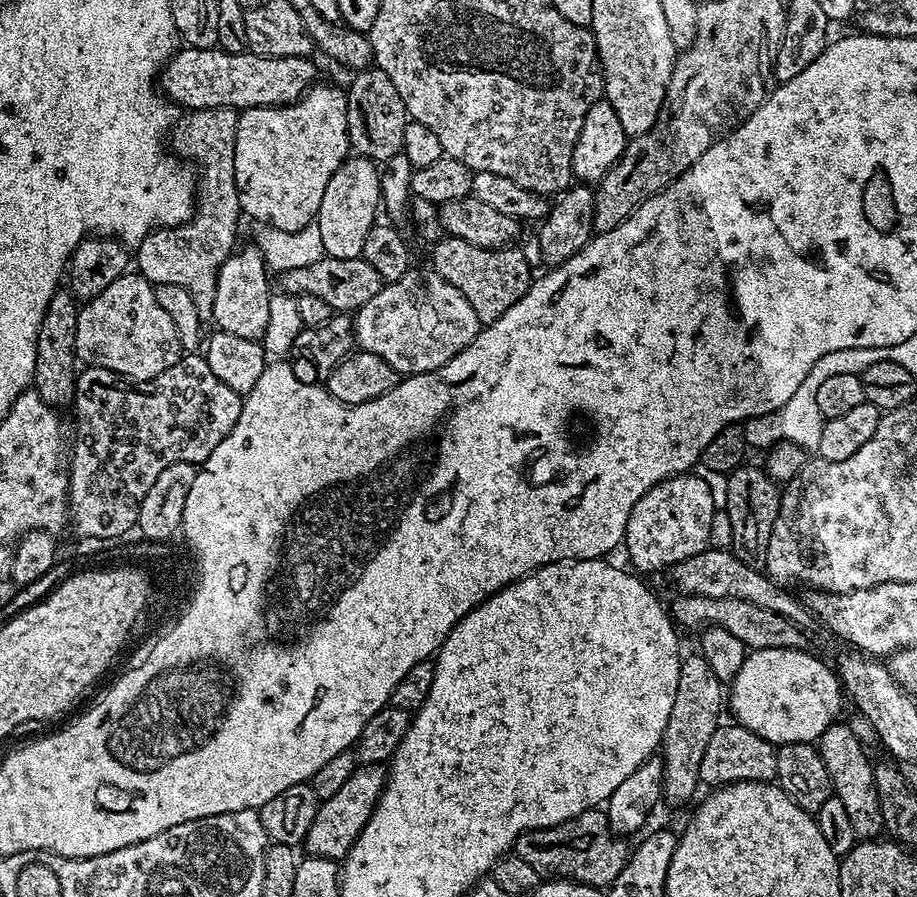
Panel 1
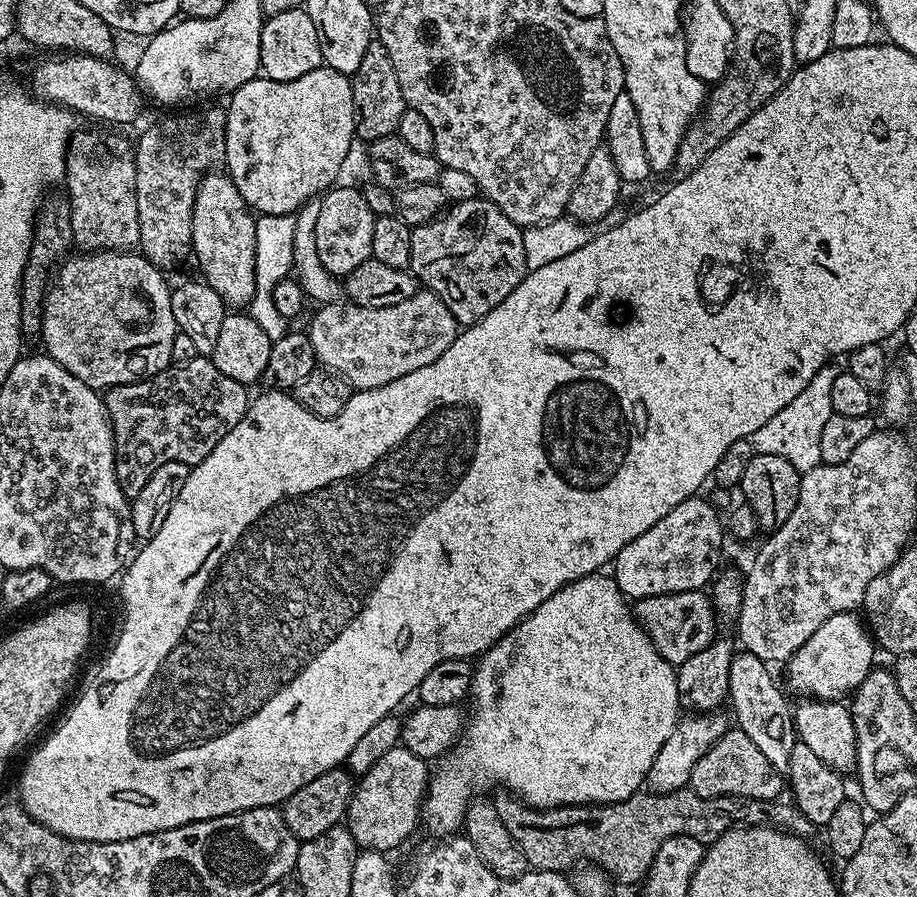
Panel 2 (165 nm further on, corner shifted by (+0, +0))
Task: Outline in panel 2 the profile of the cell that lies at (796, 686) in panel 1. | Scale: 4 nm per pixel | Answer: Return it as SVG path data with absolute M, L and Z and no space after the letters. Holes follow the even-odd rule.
M855 611L834 614L786 661L788 668L787 687L801 695L817 700L843 701L851 697L874 667L877 645L866 627L865 621Z

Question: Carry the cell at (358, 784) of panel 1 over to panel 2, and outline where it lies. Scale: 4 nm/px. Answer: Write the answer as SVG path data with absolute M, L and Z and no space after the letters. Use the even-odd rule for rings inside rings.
M397 746L387 754L382 754L364 776L355 781L346 827L361 849L380 853L391 853L391 848L399 846L412 836L412 831L422 824L424 796L428 793L430 779L429 761L410 754L403 746Z

